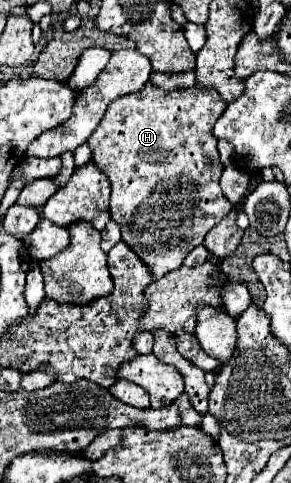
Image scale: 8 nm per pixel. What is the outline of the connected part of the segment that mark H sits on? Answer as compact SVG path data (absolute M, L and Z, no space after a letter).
M148 81L142 91L114 99L88 139L92 161L108 175L112 183L112 221L124 229L122 241L142 259L142 263L146 263L148 271L152 273L152 281L158 281L162 275L178 269L184 257L204 241L206 233L234 209L220 189L224 165L220 163L216 149L218 139L212 135L212 127L224 109L226 101L212 87L206 89L194 85L164 93L160 87Z

